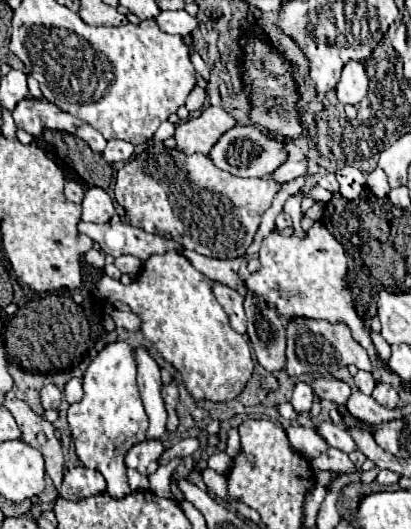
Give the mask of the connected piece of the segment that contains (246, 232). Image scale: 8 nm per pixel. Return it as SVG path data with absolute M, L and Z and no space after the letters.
M153 146L131 158L125 166L119 168L115 178L115 200L125 208L127 218L133 226L143 228L145 232L171 238L183 248L195 250L209 258L241 258L253 242L253 234L259 228L263 212L271 206L273 196L277 194L279 184L273 178L239 178L229 172L219 170L209 156L205 154L185 154L177 148L157 152Z

